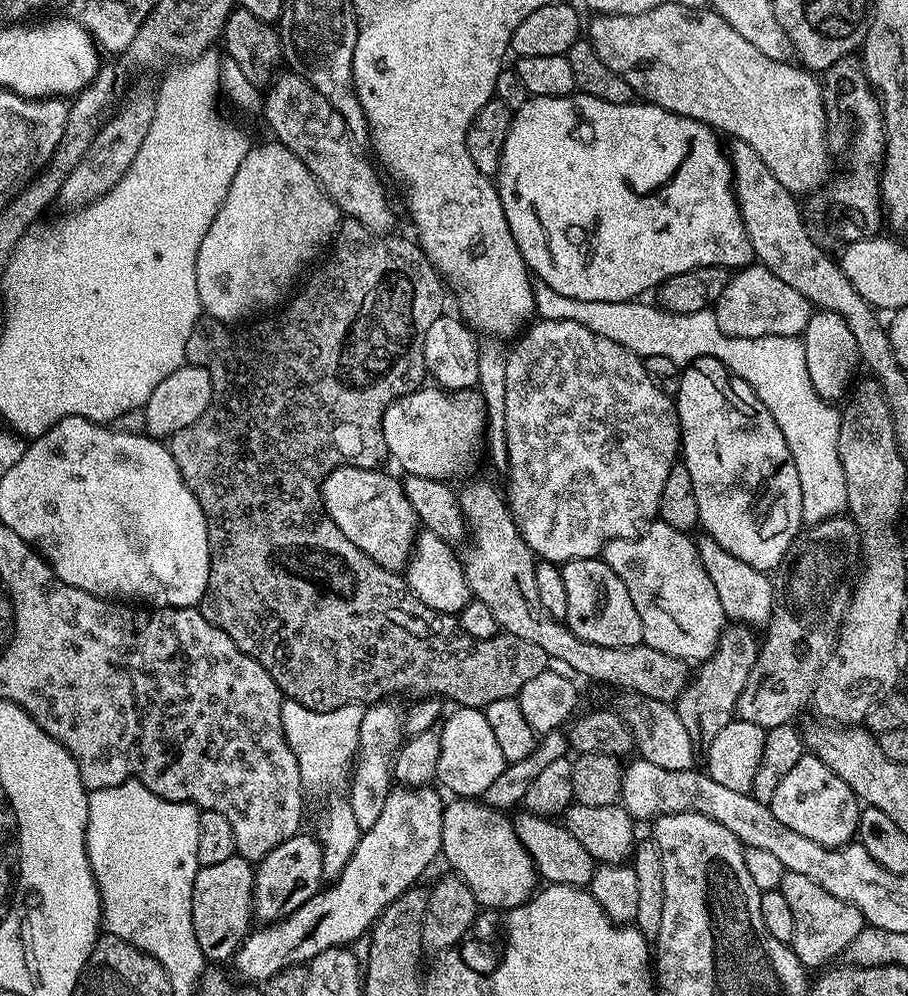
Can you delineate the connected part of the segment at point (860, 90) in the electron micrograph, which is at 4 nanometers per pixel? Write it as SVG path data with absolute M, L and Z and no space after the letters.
M842 59L822 76L826 128L831 143L844 148L848 169L837 184L829 183L811 193L802 204L804 225L808 227L810 238L825 250L832 250L835 244L843 246L877 235L882 228L880 169L884 162L884 119L880 99L869 86L863 67L852 62Z

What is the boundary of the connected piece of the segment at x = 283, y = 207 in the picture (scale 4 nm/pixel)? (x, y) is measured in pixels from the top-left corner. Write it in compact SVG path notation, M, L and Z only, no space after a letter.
M279 142L271 143L272 144L260 144L257 148L256 145L249 147L246 158L242 158L242 166L238 166L238 174L234 174L234 182L230 182L230 190L226 193L226 202L222 202L222 210L218 210L218 218L214 218L214 222L210 222L210 230L206 230L206 238L202 238L202 246L198 246L196 277L198 278L200 307L207 315L213 316L216 320L223 320L224 323L229 326L235 325L237 323L235 320L248 320L251 316L260 315L260 317L263 317L265 314L279 309L281 305L285 303L289 293L293 291L292 283L294 283L296 279L298 279L297 281L301 279L300 271L302 271L316 255L319 257L321 253L331 245L338 227L338 209L336 203L326 195L324 187L317 182L314 174L310 174L310 170L306 170L306 166L289 148L282 146Z

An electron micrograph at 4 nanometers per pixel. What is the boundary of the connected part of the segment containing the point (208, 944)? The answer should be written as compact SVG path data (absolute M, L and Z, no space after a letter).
M239 854L226 858L226 862L214 862L214 866L201 866L197 870L192 895L192 917L194 938L198 938L198 946L202 946L205 961L231 961L253 927L253 871L253 861Z

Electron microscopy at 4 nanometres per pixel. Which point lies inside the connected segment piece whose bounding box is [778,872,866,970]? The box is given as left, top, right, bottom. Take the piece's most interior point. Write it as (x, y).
(824, 926)

